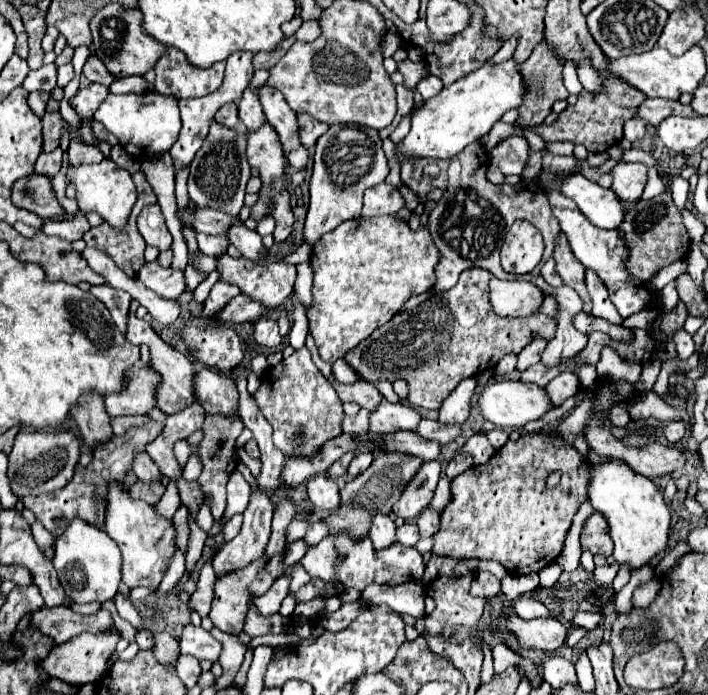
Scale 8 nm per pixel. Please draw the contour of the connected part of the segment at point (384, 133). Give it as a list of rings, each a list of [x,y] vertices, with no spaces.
[[[397,85],[397,115],[395,115],[395,119],[393,119],[393,123],[391,123],[389,127],[385,127],[385,129],[379,131],[381,139],[389,137],[391,131],[399,125],[399,121],[401,121],[411,109],[413,109],[413,91],[407,89],[405,85]]]

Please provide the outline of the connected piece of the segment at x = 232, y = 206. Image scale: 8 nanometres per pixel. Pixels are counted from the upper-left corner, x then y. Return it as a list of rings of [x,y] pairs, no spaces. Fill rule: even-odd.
[[[217,121],[211,123],[211,131],[203,141],[203,147],[195,153],[189,169],[189,195],[191,195],[191,183],[193,183],[193,197],[197,205],[211,205],[219,211],[237,215],[243,207],[245,197],[245,185],[251,175],[251,167],[247,163],[247,139],[245,133],[237,133],[235,129],[229,129],[225,125],[219,125]]]

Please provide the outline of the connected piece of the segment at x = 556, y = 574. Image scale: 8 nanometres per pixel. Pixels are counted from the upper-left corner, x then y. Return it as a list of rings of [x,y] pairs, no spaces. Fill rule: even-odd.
[[[551,563],[551,565],[546,566],[538,573],[541,587],[553,587],[554,584],[558,581],[562,572],[562,568],[556,563]]]

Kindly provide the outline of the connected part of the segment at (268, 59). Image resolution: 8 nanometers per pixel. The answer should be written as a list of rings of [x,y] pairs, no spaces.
[[[295,36],[290,38],[284,38],[279,45],[277,45],[277,49],[275,51],[271,51],[271,53],[267,53],[267,51],[259,51],[259,53],[255,53],[255,57],[253,57],[253,69],[271,69],[285,53],[287,53],[287,49],[290,48],[291,45],[286,43],[286,39],[290,39],[296,41]]]

